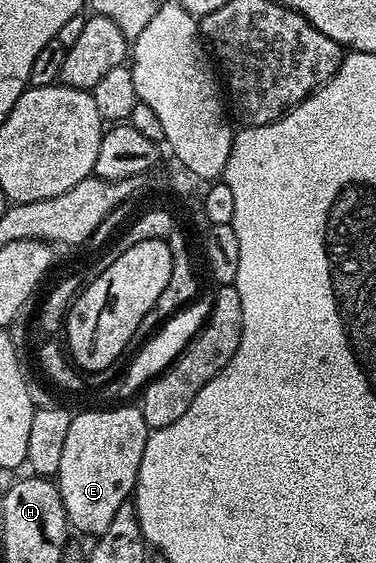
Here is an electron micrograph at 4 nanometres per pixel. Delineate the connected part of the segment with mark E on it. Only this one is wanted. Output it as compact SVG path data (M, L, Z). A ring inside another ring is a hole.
M112 404L109 410L84 410L73 413L72 423L66 431L66 444L62 447L62 460L55 475L60 488L60 499L68 514L68 521L84 534L98 536L114 520L118 508L133 497L140 477L142 456L148 448L150 431L139 405Z

